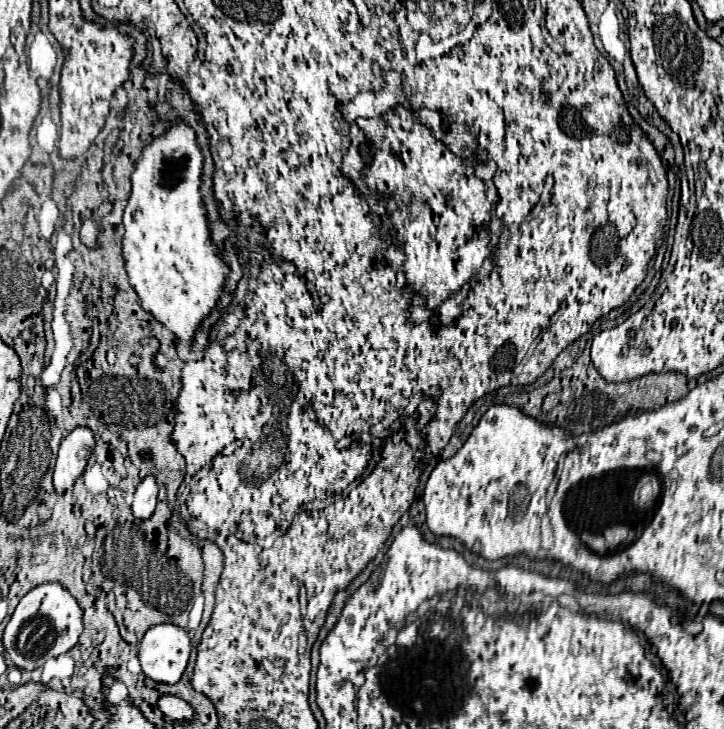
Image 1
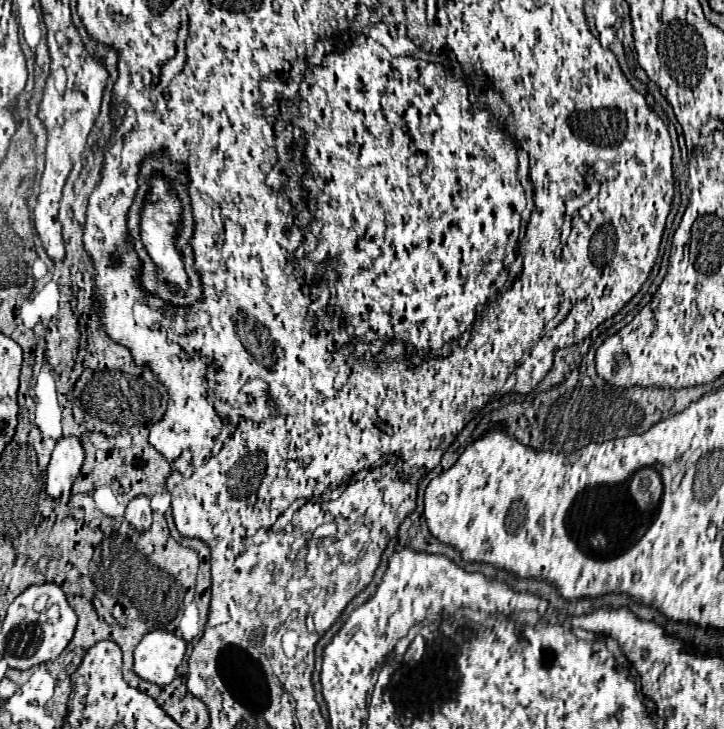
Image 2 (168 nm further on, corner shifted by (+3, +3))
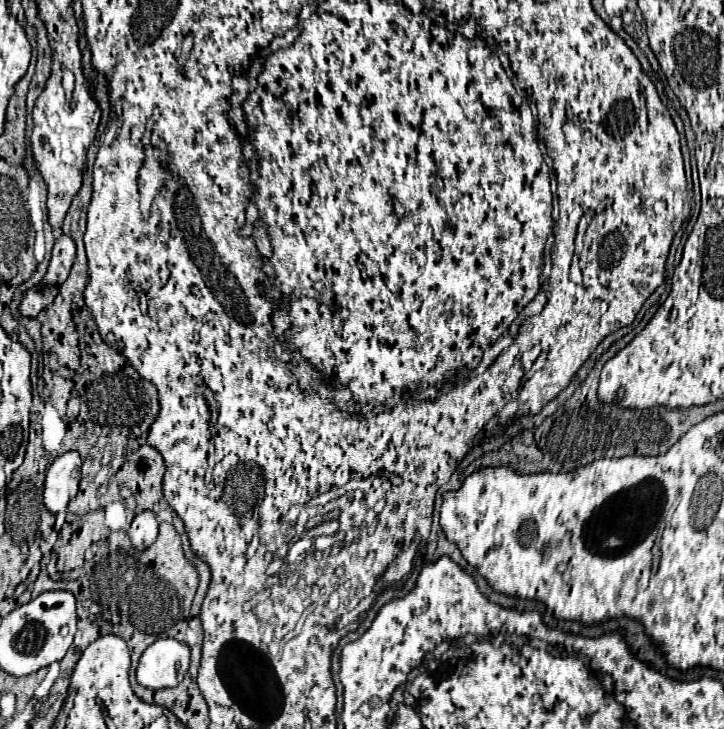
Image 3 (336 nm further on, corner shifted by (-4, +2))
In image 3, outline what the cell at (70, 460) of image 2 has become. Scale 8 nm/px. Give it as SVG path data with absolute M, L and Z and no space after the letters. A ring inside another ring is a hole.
M67 451L57 455L51 463L45 479L43 501L51 513L65 511L69 501L77 495L81 481L81 455L77 451Z

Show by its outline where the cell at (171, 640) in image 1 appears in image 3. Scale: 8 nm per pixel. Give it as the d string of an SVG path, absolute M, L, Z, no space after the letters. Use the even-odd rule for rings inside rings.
M157 639L153 645L149 645L137 667L137 683L149 689L163 689L163 687L177 687L179 681L185 677L189 669L189 647L177 639Z

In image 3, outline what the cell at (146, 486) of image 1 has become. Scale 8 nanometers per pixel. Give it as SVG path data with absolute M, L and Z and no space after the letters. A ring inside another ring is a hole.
M153 511L137 513L131 527L129 527L129 537L139 551L147 549L157 539L157 517L155 517L155 513Z

